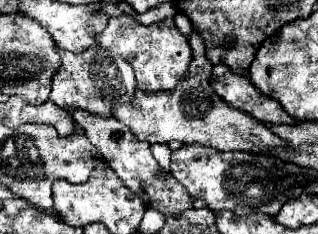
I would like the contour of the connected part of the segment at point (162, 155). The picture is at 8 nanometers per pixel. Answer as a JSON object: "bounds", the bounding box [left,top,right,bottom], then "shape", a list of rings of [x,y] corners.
{"bounds":[150,144,172,174],"shape":[[[152,144],[152,146],[150,146],[150,152],[152,152],[152,156],[156,158],[160,170],[165,174],[170,174],[172,152],[171,150],[168,150],[168,146],[166,146],[166,144]]]}

